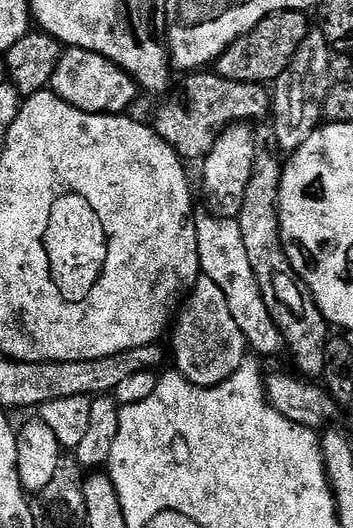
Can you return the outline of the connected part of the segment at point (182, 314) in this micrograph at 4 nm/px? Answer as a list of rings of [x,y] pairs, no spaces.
[[[201,276],[191,289],[192,294],[189,295],[188,302],[186,297],[179,306],[178,316],[171,330],[173,333],[170,357],[171,360],[172,357],[176,360],[175,372],[184,370],[187,378],[199,382],[201,386],[209,386],[214,381],[222,384],[233,377],[238,367],[242,367],[245,358],[249,356],[250,346],[242,335],[238,323],[234,323],[232,312],[226,303],[226,295],[214,282],[206,276]]]

